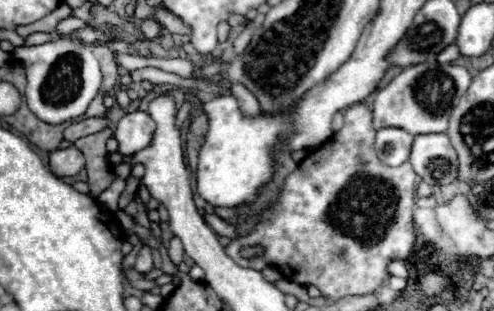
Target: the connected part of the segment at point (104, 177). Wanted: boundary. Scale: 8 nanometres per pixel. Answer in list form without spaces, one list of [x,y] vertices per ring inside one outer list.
[[[109,128],[79,138],[75,142],[75,146],[83,152],[85,156],[85,170],[87,170],[87,182],[89,182],[89,196],[93,200],[97,200],[97,196],[107,190],[111,186],[111,182],[115,180],[115,172],[111,172],[111,164],[107,160],[107,148],[105,142],[113,136],[113,132]]]

